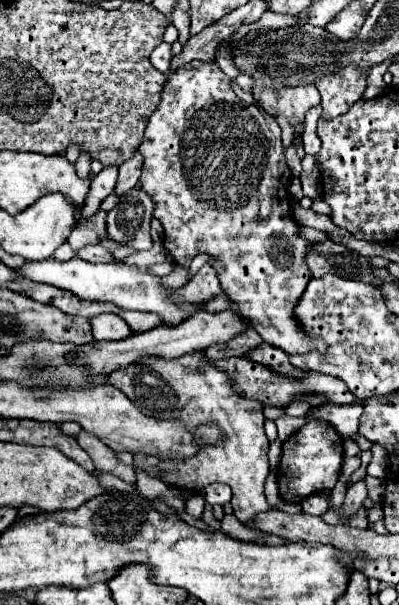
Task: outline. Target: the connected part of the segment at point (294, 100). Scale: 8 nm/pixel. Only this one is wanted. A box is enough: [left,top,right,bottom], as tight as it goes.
[252,77,320,127]

